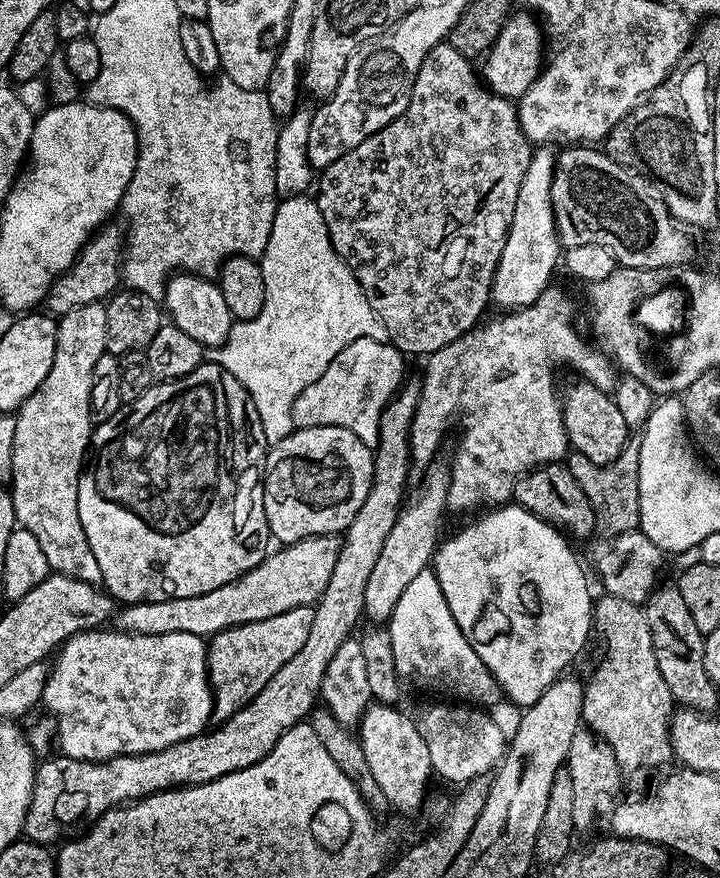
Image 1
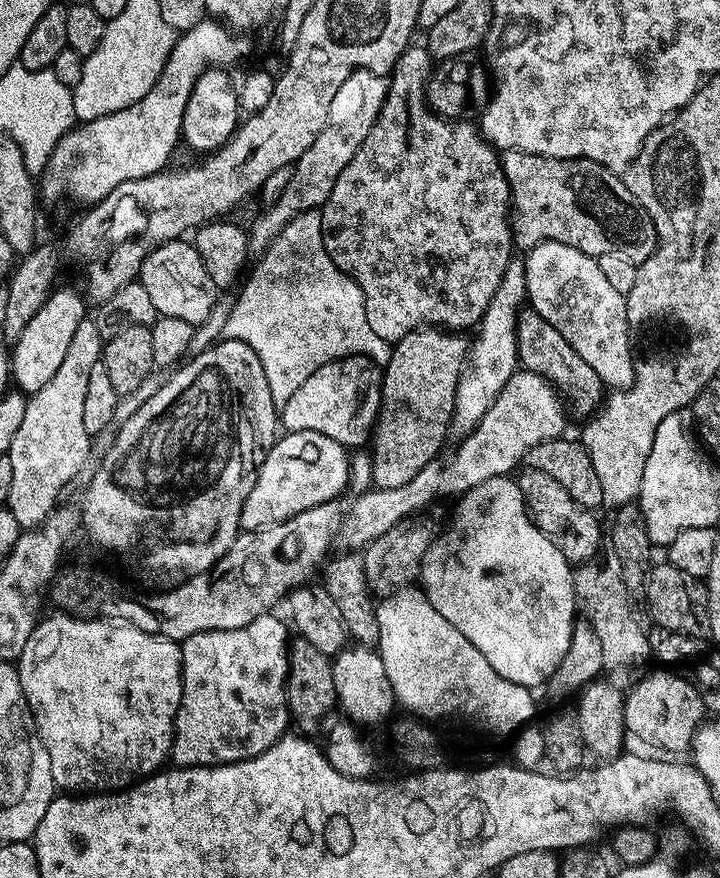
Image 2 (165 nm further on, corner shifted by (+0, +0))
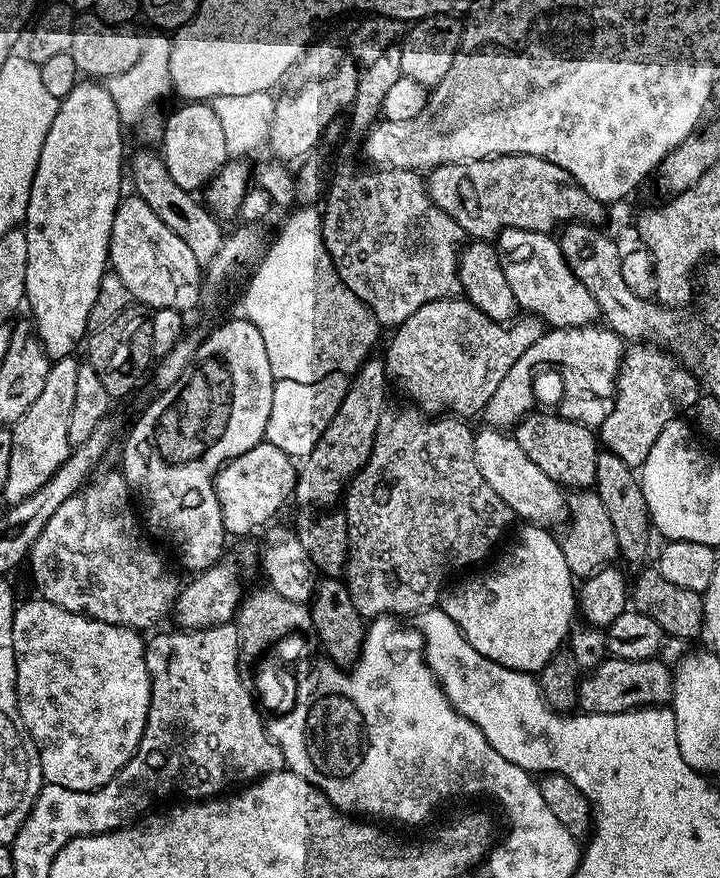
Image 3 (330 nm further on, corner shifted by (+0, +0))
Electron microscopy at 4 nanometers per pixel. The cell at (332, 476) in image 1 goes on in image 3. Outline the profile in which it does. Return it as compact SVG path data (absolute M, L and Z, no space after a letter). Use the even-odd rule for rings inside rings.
M262 442L246 450L246 454L228 461L216 475L216 497L222 510L225 533L229 537L244 536L251 528L266 523L290 500L297 479L298 468L293 457L267 442Z

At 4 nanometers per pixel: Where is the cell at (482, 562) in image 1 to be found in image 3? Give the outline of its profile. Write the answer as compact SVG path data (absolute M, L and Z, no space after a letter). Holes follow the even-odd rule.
M524 526L524 529L517 534L516 541L509 546L508 553L493 566L492 572L486 573L485 576L472 576L469 580L462 581L461 584L453 583L440 597L439 607L443 608L446 614L450 614L450 618L460 627L462 634L470 642L470 646L474 646L474 650L478 650L478 654L482 654L486 658L490 658L507 668L513 668L516 672L539 673L540 668L546 666L548 659L556 652L561 651L562 645L565 643L566 637L574 623L574 617L578 612L578 592L574 584L572 588L574 577L570 566L566 566L566 554L562 554L559 539L555 535L552 537L548 532L551 531L544 526Z

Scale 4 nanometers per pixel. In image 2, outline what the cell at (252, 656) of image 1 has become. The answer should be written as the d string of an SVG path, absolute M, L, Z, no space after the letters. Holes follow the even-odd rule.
M269 614L262 618L254 618L241 628L234 630L214 630L213 632L203 632L202 634L190 634L180 644L182 654L182 702L178 706L176 715L176 733L172 739L172 750L170 760L177 768L212 768L216 764L233 764L239 760L249 760L258 754L262 754L274 742L278 742L281 736L289 731L290 713L288 710L288 649L290 647L290 635L288 636L289 625L276 617L276 614Z

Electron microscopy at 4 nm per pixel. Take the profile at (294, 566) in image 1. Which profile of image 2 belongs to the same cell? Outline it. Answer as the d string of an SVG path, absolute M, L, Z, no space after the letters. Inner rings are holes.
M516 371L508 379L495 402L488 407L486 414L482 414L482 418L476 423L476 427L457 443L460 445L453 450L452 457L449 458L448 465L445 468L439 468L439 463L433 462L427 464L422 470L418 470L418 474L414 474L414 478L411 478L410 482L404 486L397 489L369 490L359 493L355 497L356 505L353 508L351 505L351 508L347 511L342 533L343 539L348 539L348 544L352 547L349 549L367 549L369 545L383 539L393 528L401 527L409 519L407 516L411 512L422 511L427 504L434 503L439 496L459 498L464 493L474 490L474 486L486 482L486 478L509 475L513 471L511 468L519 460L523 461L527 457L528 449L538 446L543 440L555 440L565 435L564 412L566 413L565 405L558 397L556 389L544 377L536 372Z

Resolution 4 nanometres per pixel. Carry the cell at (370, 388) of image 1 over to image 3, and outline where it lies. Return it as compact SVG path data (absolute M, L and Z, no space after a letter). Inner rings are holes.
M343 371L332 372L309 384L278 380L274 386L274 399L270 402L270 418L266 422L264 440L278 446L288 456L303 458L314 450L318 438L330 426L330 418L338 414L338 406L342 406L342 398L346 398L349 377Z

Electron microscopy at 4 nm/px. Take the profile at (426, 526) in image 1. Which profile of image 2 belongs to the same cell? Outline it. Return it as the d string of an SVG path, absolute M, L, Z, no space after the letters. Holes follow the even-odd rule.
M509 263L502 274L502 282L498 282L498 290L494 290L494 298L490 298L490 304L479 322L478 331L475 333L476 340L474 336L468 350L466 367L456 383L450 427L453 437L456 435L456 438L463 438L476 427L476 423L495 402L508 379L518 371L516 318L525 303L527 294L523 263Z

